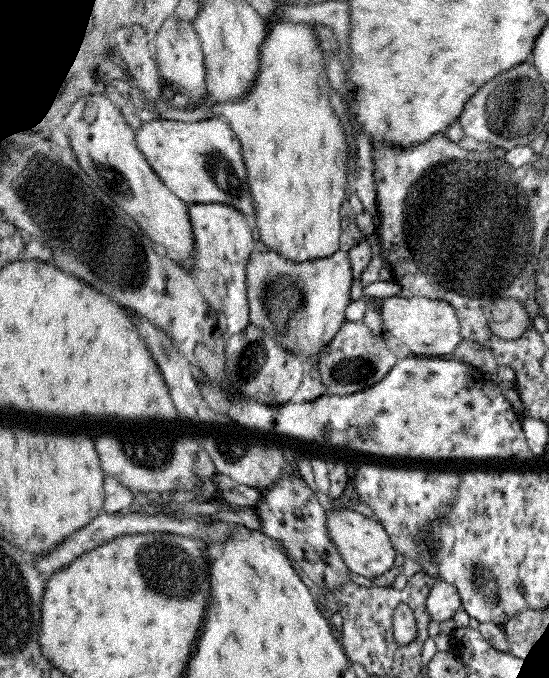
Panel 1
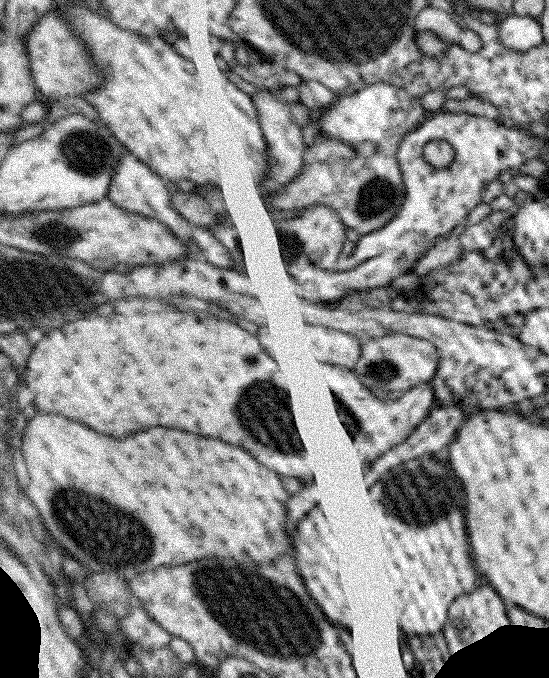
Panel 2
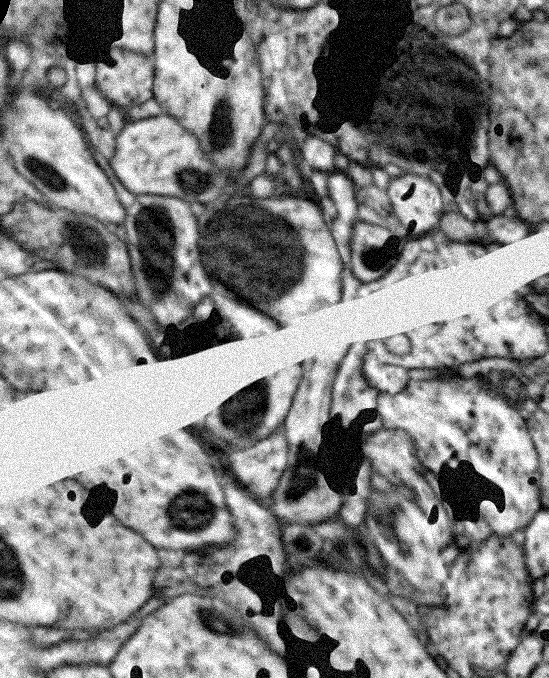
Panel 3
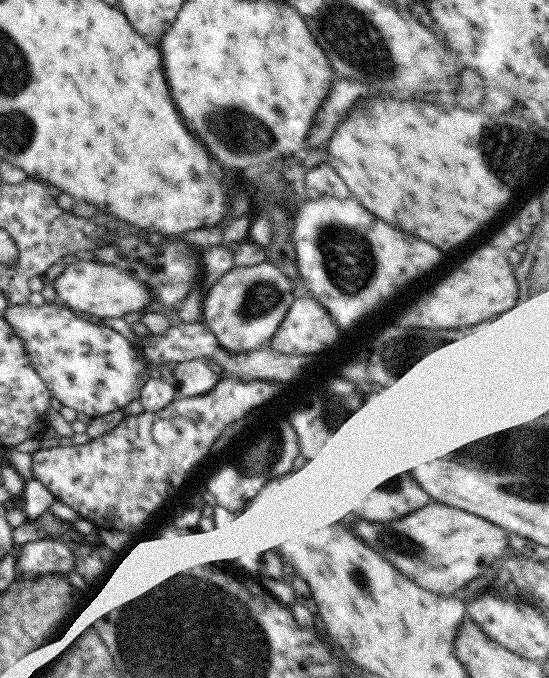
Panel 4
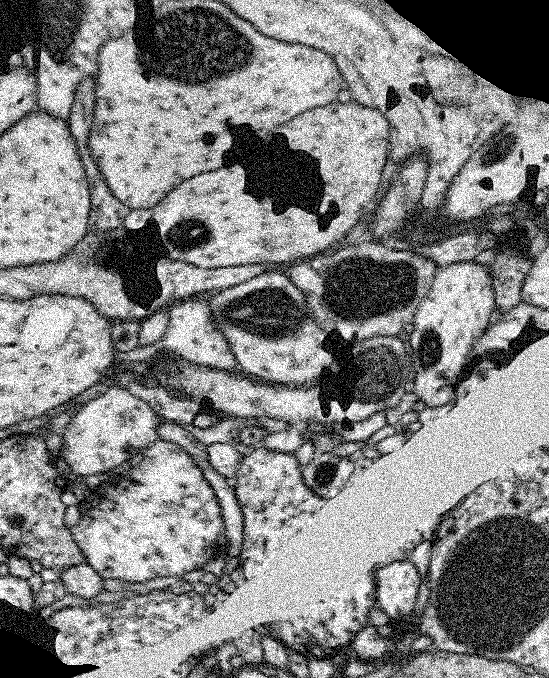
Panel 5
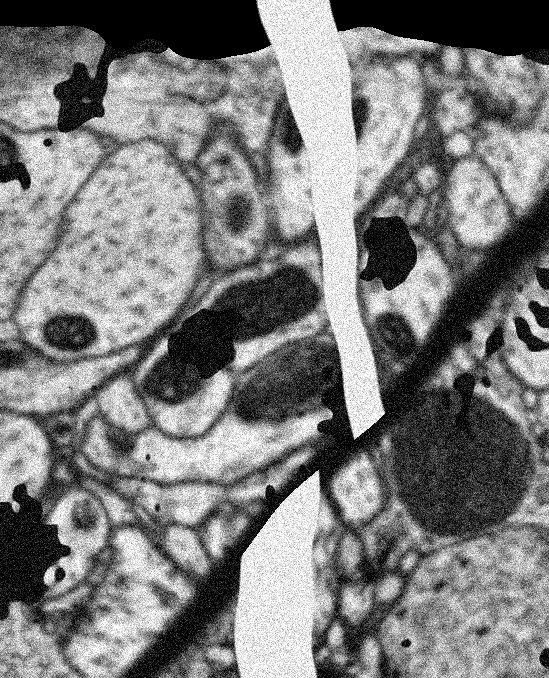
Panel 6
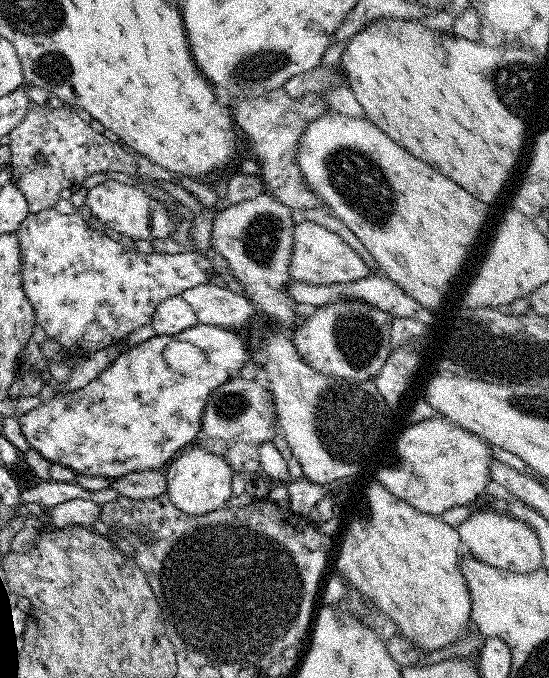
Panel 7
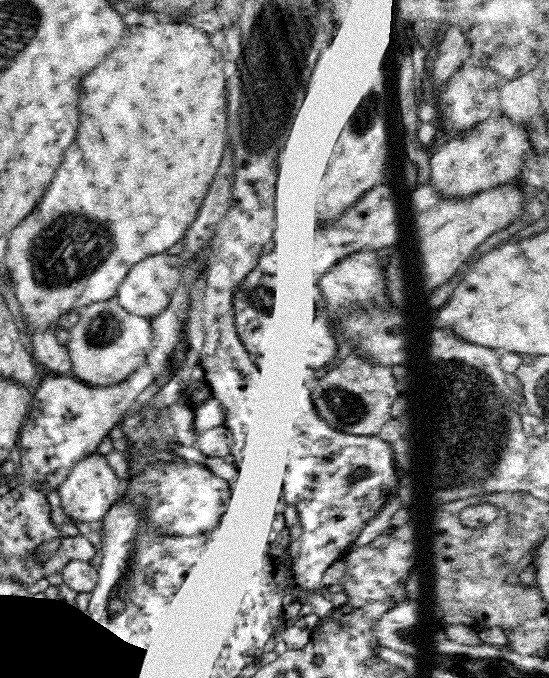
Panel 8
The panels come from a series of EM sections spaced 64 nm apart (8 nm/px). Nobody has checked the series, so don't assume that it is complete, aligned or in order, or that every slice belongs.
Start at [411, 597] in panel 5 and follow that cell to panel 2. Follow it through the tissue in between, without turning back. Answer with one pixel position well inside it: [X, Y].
[376, 111]

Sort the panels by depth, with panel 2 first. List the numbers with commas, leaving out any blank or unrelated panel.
2, 8, 1, 4, 7, 3, 6, 5

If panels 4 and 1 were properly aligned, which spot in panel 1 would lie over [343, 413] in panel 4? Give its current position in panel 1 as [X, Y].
[204, 249]

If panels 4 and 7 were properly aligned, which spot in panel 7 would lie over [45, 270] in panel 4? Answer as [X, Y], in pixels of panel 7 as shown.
[77, 183]

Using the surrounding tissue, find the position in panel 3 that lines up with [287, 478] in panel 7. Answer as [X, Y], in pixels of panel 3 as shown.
[328, 175]

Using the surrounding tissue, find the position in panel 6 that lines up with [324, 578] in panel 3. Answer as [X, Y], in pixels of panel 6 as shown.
[36, 440]

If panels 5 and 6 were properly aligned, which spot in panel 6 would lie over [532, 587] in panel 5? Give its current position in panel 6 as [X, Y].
[504, 460]

